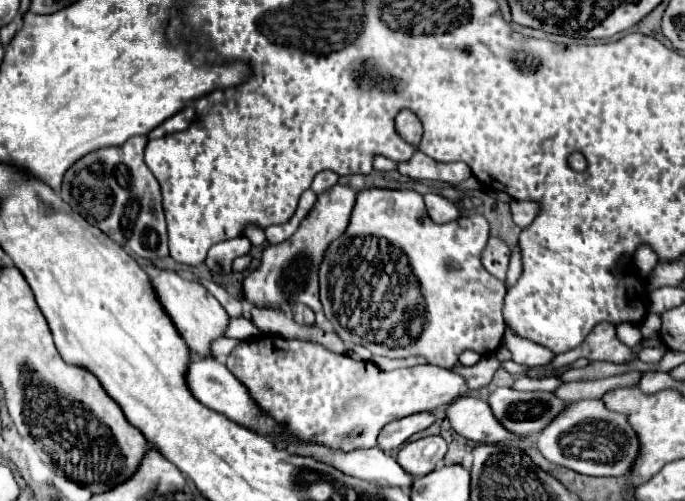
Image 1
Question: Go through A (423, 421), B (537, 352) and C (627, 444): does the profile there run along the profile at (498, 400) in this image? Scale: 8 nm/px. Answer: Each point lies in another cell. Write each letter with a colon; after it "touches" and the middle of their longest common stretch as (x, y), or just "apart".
A: apart
B: apart
C: touches (553, 420)

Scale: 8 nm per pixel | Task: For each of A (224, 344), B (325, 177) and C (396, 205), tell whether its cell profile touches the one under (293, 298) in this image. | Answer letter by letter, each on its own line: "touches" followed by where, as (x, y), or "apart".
A: apart
B: touches (328, 188)
C: touches (326, 251)

